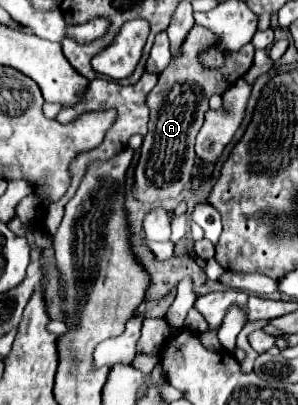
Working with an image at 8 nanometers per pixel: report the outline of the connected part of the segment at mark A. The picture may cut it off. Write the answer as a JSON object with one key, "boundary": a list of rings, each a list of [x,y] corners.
{"boundary":[[[193,26],[189,32],[183,54],[159,74],[157,86],[147,96],[147,106],[151,110],[149,132],[143,138],[141,158],[135,170],[135,196],[143,204],[155,204],[165,198],[179,196],[191,182],[191,168],[195,166],[195,136],[203,124],[203,116],[209,110],[209,98],[217,92],[225,92],[237,78],[243,78],[253,66],[253,44],[245,44],[239,52],[231,52],[221,70],[205,70],[197,54],[203,46],[209,46],[215,36],[203,28]]]}

